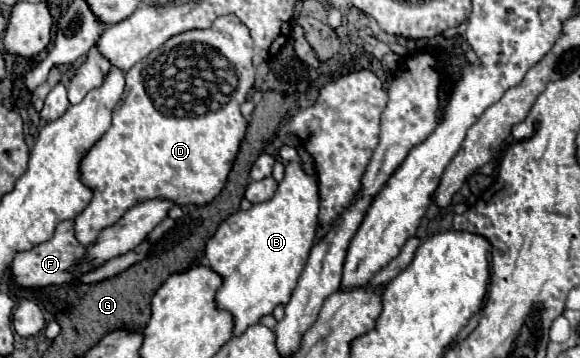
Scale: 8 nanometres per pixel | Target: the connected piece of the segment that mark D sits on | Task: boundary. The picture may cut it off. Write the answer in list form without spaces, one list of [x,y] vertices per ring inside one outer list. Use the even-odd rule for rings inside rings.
[[[224,17],[220,21],[214,21],[212,27],[208,29],[194,29],[194,31],[186,31],[180,35],[174,35],[172,39],[168,39],[164,45],[160,45],[156,51],[152,51],[148,57],[144,57],[142,61],[138,61],[128,73],[126,73],[126,91],[124,91],[124,99],[120,105],[116,105],[116,109],[112,111],[112,125],[110,129],[94,143],[94,147],[82,157],[80,161],[80,179],[84,181],[84,185],[88,185],[92,189],[92,201],[88,203],[88,207],[74,219],[74,227],[76,227],[76,239],[82,245],[88,245],[88,241],[92,241],[92,237],[96,237],[96,233],[100,233],[100,229],[106,229],[108,225],[114,225],[130,207],[134,207],[140,201],[146,199],[170,199],[176,205],[206,205],[210,203],[224,187],[226,177],[232,169],[234,157],[238,153],[238,147],[244,139],[246,133],[246,119],[240,113],[240,105],[246,101],[246,95],[250,91],[250,87],[254,85],[254,67],[252,67],[252,39],[248,29],[236,21],[236,17]],[[166,113],[198,113],[198,115],[166,115]]]

